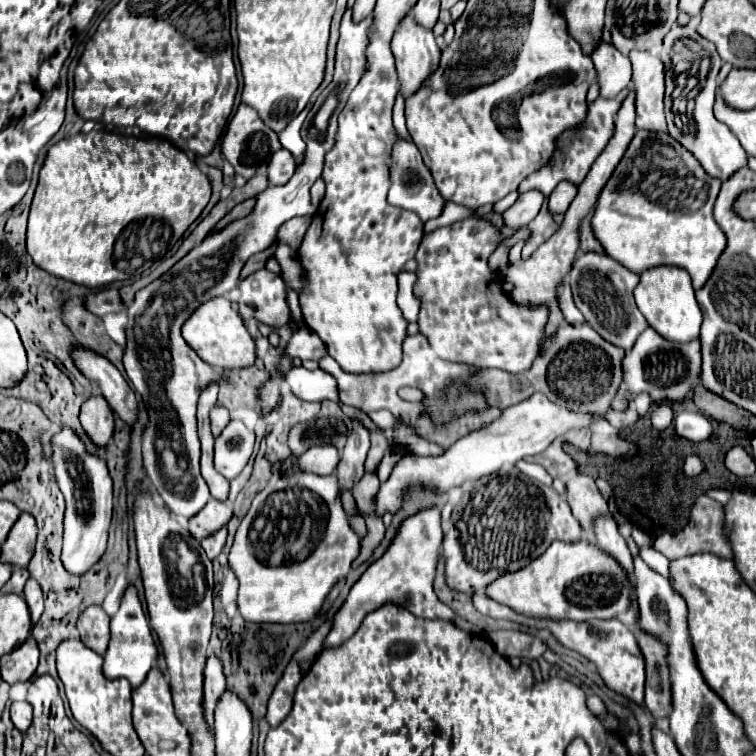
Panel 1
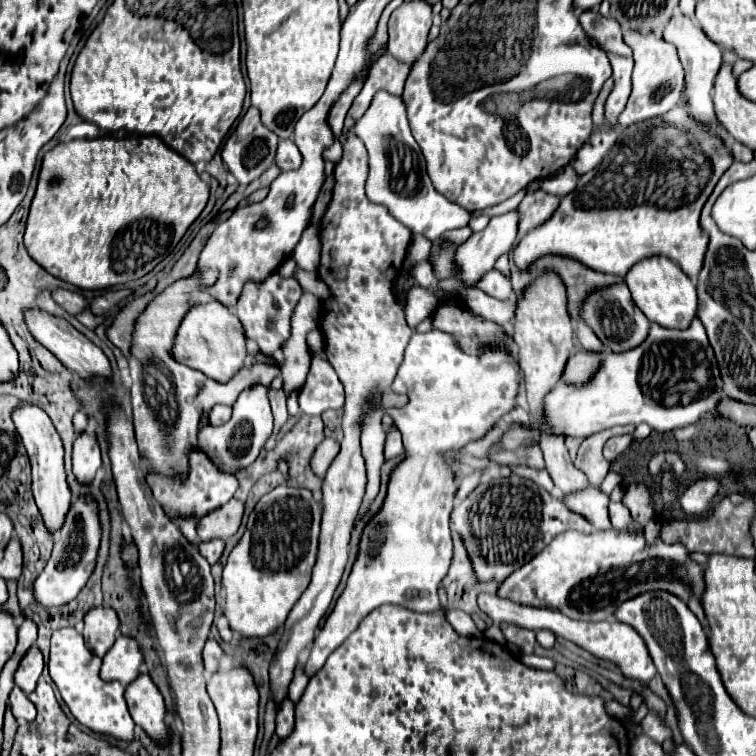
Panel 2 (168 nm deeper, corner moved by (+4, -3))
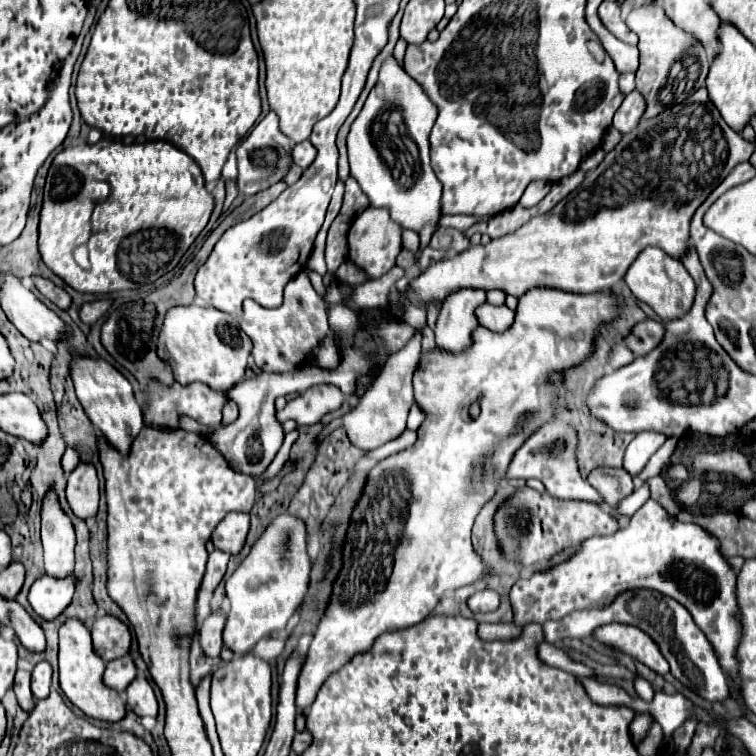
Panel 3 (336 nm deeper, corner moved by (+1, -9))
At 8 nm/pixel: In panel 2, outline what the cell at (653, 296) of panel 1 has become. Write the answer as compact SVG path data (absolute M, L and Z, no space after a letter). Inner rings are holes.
M652 256L652 260L642 260L640 264L634 264L632 272L628 272L624 280L630 288L634 304L650 322L656 322L662 328L686 330L696 318L696 286L692 280L688 280L688 276L684 276L680 266L666 256Z

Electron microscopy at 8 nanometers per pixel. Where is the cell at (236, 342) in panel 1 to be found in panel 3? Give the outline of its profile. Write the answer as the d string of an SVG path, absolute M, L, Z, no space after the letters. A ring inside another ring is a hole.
M175 306L167 312L163 330L159 334L157 354L161 360L173 364L173 376L179 384L203 382L217 392L225 392L245 374L251 354L251 340L239 328L239 322L221 310L191 306Z

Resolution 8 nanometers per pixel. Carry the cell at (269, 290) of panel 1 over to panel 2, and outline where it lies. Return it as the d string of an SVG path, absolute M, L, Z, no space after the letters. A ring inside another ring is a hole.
M272 274L262 282L254 282L254 280L246 282L236 302L236 314L244 326L246 336L254 338L262 352L274 354L274 350L280 350L282 342L290 334L290 316L300 296L302 296L302 288L294 278L280 278L278 274Z

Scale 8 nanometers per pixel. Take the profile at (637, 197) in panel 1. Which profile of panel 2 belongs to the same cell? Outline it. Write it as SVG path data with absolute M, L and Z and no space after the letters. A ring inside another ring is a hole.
M668 114L632 124L618 136L614 148L604 156L604 160L578 178L576 190L562 198L554 216L522 238L514 250L516 266L526 268L532 260L552 252L570 256L592 270L624 278L636 262L652 256L666 256L678 262L684 274L694 280L708 248L708 234L700 228L700 212L730 164L730 148L720 148L716 140L704 140L688 120Z

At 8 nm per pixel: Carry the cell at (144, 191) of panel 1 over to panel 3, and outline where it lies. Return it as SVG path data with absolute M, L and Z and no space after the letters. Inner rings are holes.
M103 138L97 144L65 148L55 156L47 174L41 208L39 252L47 268L77 292L105 294L139 288L155 282L179 264L183 254L207 226L211 210L213 196L205 190L201 168L171 142L155 140L143 144L119 144ZM79 246L87 246L89 250L87 270L83 270L73 258L73 250Z

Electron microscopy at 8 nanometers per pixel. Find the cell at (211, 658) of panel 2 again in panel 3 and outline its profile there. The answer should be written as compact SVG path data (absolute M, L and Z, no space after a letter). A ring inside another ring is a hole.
M215 610L205 618L205 622L203 622L201 630L199 630L201 648L211 658L219 658L219 652L223 648L223 638L221 638L223 626L225 626L225 612Z

